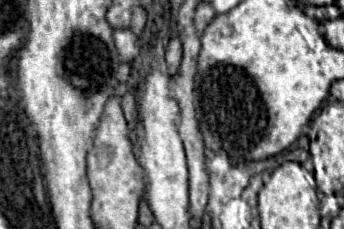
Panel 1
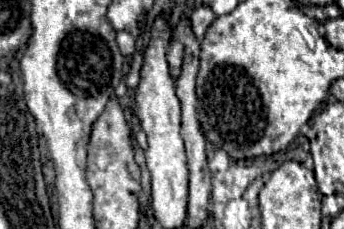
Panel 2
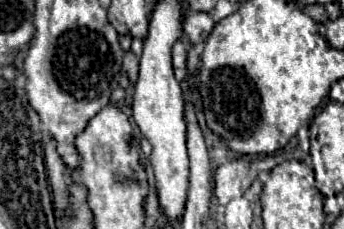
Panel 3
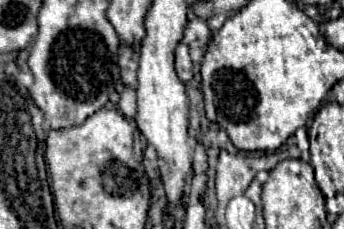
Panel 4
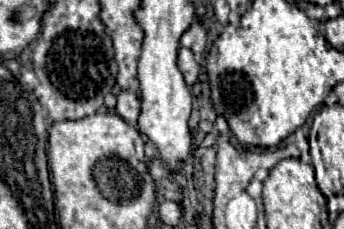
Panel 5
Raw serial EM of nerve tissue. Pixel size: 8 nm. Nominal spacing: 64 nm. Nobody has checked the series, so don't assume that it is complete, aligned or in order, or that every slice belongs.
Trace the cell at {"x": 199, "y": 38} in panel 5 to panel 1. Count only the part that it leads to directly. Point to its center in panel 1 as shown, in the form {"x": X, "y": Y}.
{"x": 206, "y": 11}

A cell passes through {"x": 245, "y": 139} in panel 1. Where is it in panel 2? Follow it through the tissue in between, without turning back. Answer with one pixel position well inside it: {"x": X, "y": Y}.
{"x": 262, "y": 71}

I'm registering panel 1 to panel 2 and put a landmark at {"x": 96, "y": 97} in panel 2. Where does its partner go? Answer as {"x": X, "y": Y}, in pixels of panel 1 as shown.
{"x": 96, "y": 97}

